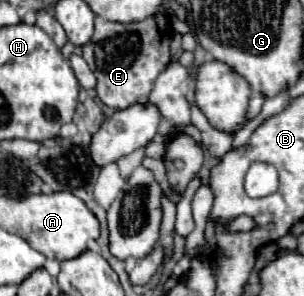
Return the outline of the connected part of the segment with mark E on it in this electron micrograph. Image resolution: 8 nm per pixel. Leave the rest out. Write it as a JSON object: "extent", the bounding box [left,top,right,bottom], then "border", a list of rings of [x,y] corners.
{"extent":[83,17,171,111],"border":[[[95,17],[95,33],[83,47],[83,59],[97,77],[95,91],[99,99],[113,111],[121,111],[137,103],[149,103],[149,93],[157,75],[171,61],[169,43],[171,31],[161,31],[155,17],[147,17],[137,23],[113,23],[103,17]]]}

